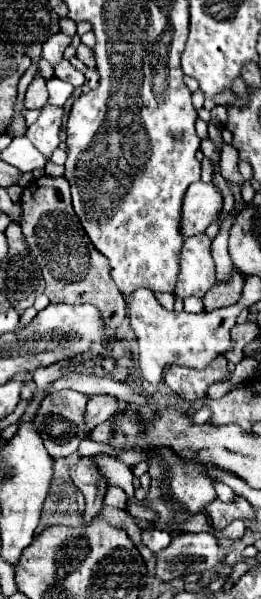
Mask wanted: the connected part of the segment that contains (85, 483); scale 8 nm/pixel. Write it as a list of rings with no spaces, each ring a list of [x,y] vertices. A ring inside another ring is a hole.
[[[80,458],[72,468],[70,468],[70,478],[74,486],[84,494],[86,498],[86,510],[82,514],[84,524],[90,524],[92,518],[102,510],[102,500],[106,492],[106,480],[98,474],[92,458]]]

